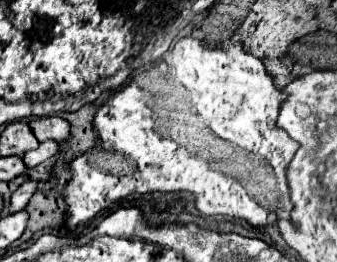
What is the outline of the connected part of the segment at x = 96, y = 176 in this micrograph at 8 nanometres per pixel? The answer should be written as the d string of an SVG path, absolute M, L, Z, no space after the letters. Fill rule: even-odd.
M187 36L187 38L181 38L161 60L157 66L153 65L150 68L144 70L141 76L131 82L129 86L121 88L103 108L99 108L97 116L95 116L95 128L99 132L99 138L101 138L101 150L97 154L93 154L91 158L77 158L73 164L71 164L71 170L73 170L73 178L71 182L67 184L67 190L63 192L65 196L65 202L69 204L69 218L67 218L67 224L69 229L73 231L78 225L89 222L93 216L97 216L101 210L105 210L111 202L119 200L121 196L129 196L129 194L145 194L145 192L191 192L195 196L195 206L199 208L199 212L207 214L207 216L233 216L233 218L243 218L247 220L249 224L253 226L267 226L267 224L275 224L275 220L289 220L289 214L291 214L291 208L293 204L289 202L289 192L287 192L287 180L285 180L285 168L291 160L291 156L297 152L299 144L295 140L291 140L285 132L277 130L275 128L275 122L277 122L277 114L279 114L279 106L281 102L285 102L285 94L279 92L275 86L273 86L273 80L271 76L265 72L263 64L259 58L243 52L241 44L235 44L235 46L229 46L227 50L223 48L215 48L215 50L209 50L209 48L203 48L199 44L199 40ZM223 138L231 138L231 142L255 142L255 150L249 152L245 148L239 148L237 144L231 144L229 140L223 140ZM280 144L280 151L263 151L263 146L278 146Z

